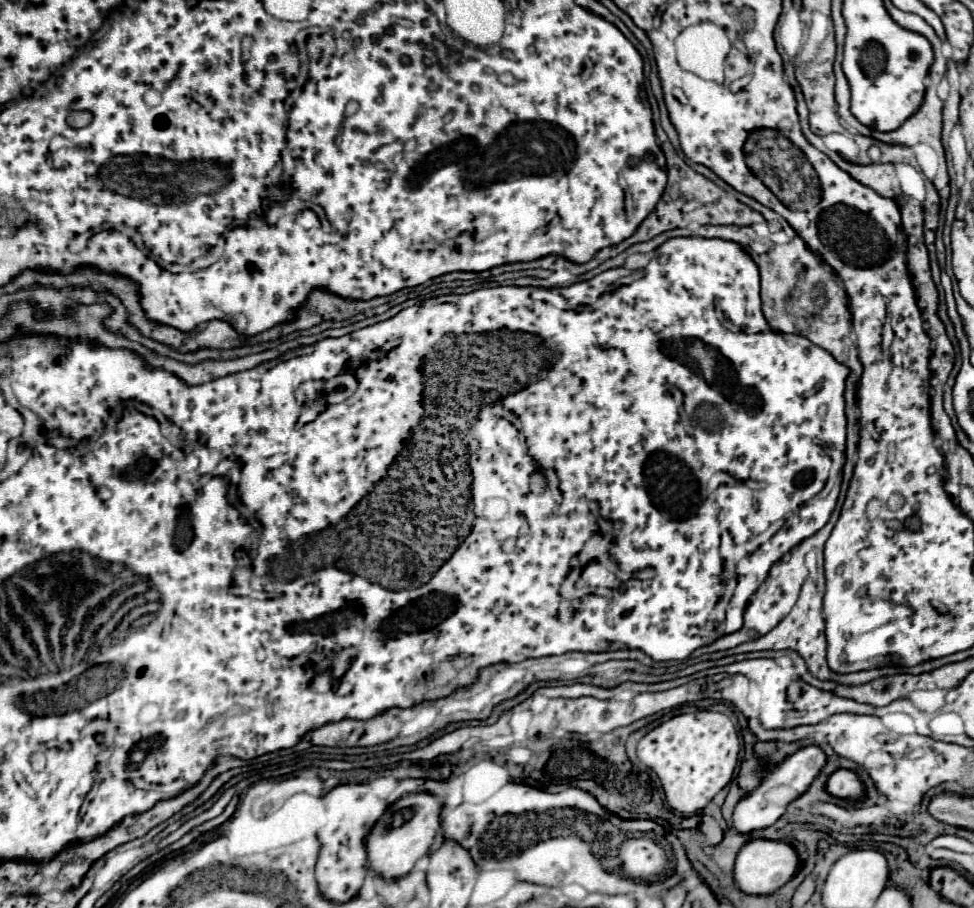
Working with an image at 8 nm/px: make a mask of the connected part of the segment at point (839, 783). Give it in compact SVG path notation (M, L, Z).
M836 769L828 777L828 781L826 781L826 791L832 797L838 797L838 799L854 799L854 801L858 801L858 799L864 797L866 787L860 781L860 777L858 777L856 771Z

